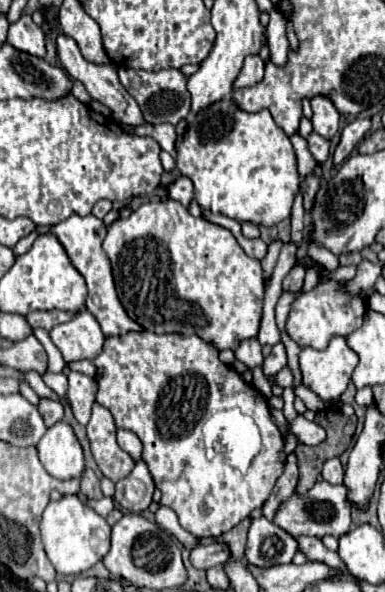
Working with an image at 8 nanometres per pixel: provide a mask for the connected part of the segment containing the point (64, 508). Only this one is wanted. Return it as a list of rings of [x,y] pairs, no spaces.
[[[63,496],[57,502],[49,502],[41,520],[41,538],[45,544],[47,558],[55,566],[59,574],[77,576],[91,566],[95,566],[111,548],[109,544],[111,528],[103,516],[99,516],[93,508],[83,506],[77,496]]]

